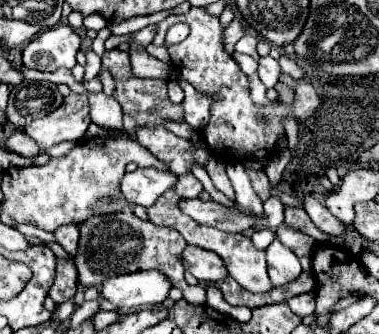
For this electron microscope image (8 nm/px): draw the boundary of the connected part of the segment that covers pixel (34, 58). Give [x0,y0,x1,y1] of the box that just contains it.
[22,26,82,72]

